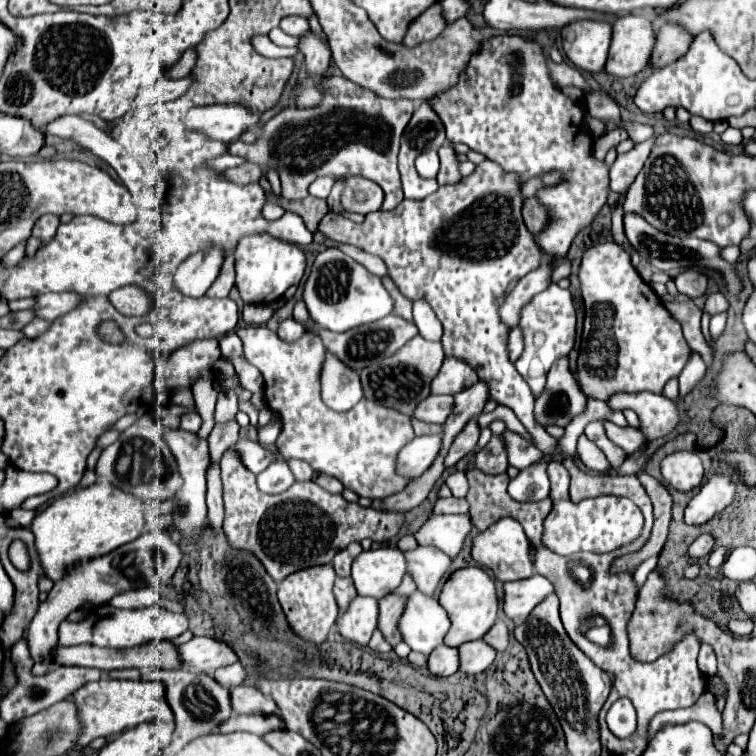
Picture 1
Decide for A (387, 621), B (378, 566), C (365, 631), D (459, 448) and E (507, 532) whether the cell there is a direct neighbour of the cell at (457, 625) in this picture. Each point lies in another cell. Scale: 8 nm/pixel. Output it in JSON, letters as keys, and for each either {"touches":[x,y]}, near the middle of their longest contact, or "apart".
{"A":"apart","B":"apart","C":"apart","D":"apart","E":{"touches":[485,569]}}

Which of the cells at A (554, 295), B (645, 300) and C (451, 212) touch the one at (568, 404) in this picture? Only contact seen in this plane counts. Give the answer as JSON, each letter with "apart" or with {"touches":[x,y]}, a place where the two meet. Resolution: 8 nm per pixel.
{"A":{"touches":[548,372]},"B":{"touches":[579,384]},"C":{"touches":[535,417]}}

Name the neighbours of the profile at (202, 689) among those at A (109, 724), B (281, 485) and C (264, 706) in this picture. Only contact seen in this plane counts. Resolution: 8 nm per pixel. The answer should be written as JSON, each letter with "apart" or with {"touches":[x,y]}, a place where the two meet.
{"A":{"touches":[165,691]},"B":"apart","C":{"touches":[230,698]}}

